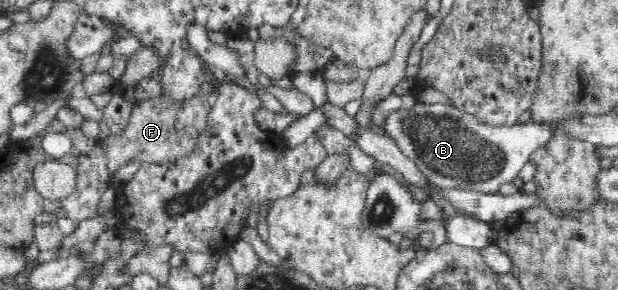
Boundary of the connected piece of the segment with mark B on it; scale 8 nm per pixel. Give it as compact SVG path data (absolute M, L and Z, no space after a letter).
M416 102L411 109L391 111L383 126L402 153L414 161L428 182L438 189L474 190L484 194L496 193L502 184L516 180L531 152L551 137L551 130L543 124L490 126L442 103Z

